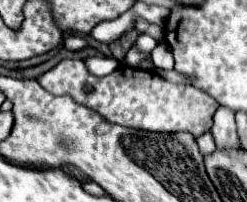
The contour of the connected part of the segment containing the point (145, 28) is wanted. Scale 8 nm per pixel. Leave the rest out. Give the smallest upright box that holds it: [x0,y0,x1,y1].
[135,21,165,42]

